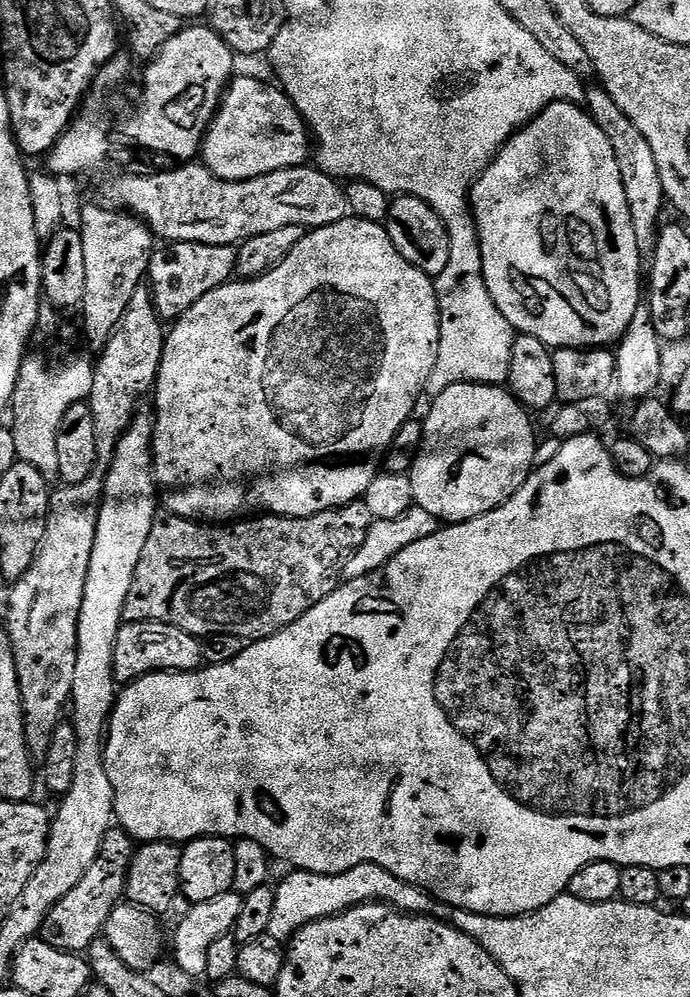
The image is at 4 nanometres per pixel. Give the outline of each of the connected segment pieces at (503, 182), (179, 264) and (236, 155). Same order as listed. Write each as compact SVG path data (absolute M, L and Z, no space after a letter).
M571 102L543 108L496 153L492 165L472 185L470 203L480 235L486 290L513 330L530 334L553 350L596 349L619 341L642 302L642 257L614 146L588 111Z
M198 242L169 243L164 249L153 251L148 264L147 283L152 290L152 301L161 320L179 320L198 298L206 298L210 290L221 288L236 276L236 248L230 244L210 246Z
M239 76L229 83L220 101L220 109L204 135L204 167L223 180L249 180L283 168L307 165L310 133L294 102L279 86L271 88L252 76Z

